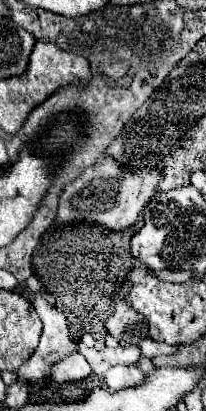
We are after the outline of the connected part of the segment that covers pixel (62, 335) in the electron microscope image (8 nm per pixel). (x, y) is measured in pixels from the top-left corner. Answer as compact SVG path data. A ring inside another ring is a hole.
M40 295L36 296L32 304L36 312L38 312L38 316L40 316L43 330L36 350L28 359L28 362L18 370L18 378L20 378L20 380L24 380L24 382L36 382L36 380L42 380L42 378L50 376L52 366L54 366L58 360L62 360L62 358L75 350L85 355L89 364L90 360L92 360L92 356L94 356L94 352L102 352L94 348L87 348L80 342L80 338L76 338L76 332L72 330L72 324L68 326L68 318L64 318L64 314L56 310L56 304L54 304L54 306L48 304L48 302L44 300L44 296Z

